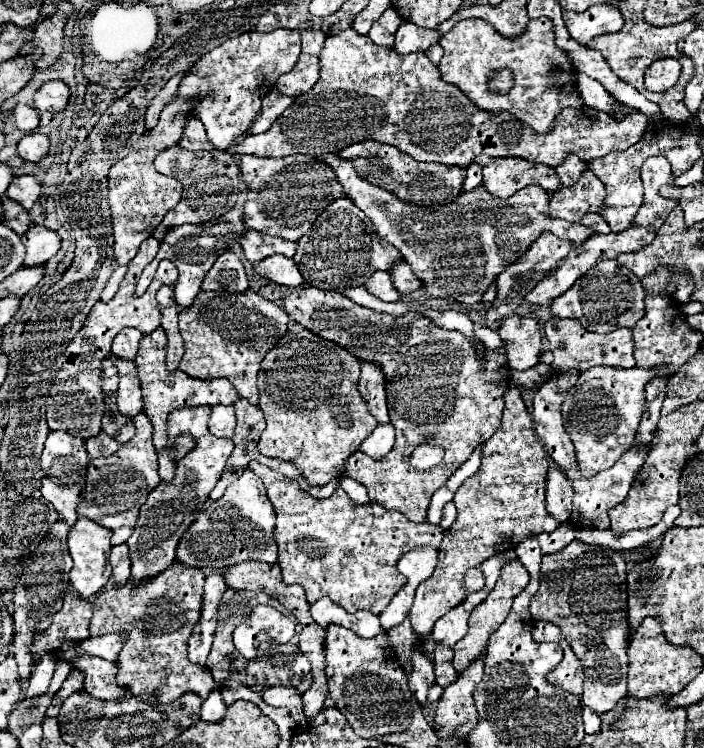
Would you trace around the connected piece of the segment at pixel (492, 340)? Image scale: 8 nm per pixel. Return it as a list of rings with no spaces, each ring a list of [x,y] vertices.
[[[475,324],[475,336],[489,348],[499,348],[503,346],[503,340],[499,338],[499,334],[495,330],[487,330],[487,326],[481,326],[481,324]]]

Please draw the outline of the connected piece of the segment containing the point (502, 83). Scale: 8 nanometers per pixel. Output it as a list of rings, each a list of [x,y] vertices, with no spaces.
[[[501,70],[499,74],[495,74],[493,84],[491,84],[491,88],[493,88],[493,90],[499,90],[499,92],[509,90],[511,86],[513,86],[513,82],[511,82],[511,72],[509,72],[509,70]]]

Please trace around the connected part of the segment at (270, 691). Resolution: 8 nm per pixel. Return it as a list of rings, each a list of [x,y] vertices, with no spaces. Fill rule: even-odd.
[[[271,686],[271,688],[263,688],[261,690],[261,698],[269,704],[269,706],[283,706],[289,710],[291,718],[301,726],[305,724],[305,714],[303,714],[303,700],[299,690],[295,690],[293,686]]]

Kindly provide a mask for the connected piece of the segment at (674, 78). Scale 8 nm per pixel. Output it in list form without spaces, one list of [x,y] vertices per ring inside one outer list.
[[[659,58],[645,73],[645,86],[648,91],[663,92],[676,84],[681,74],[679,60]]]

